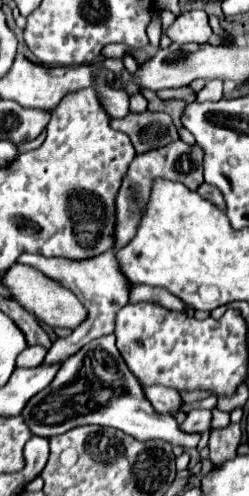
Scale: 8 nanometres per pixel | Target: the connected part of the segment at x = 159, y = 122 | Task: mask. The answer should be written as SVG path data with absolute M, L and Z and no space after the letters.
M149 110L131 112L125 118L111 120L111 126L115 130L125 132L131 138L137 154L167 146L167 144L179 140L177 128L175 128L171 116L165 112L149 112Z

